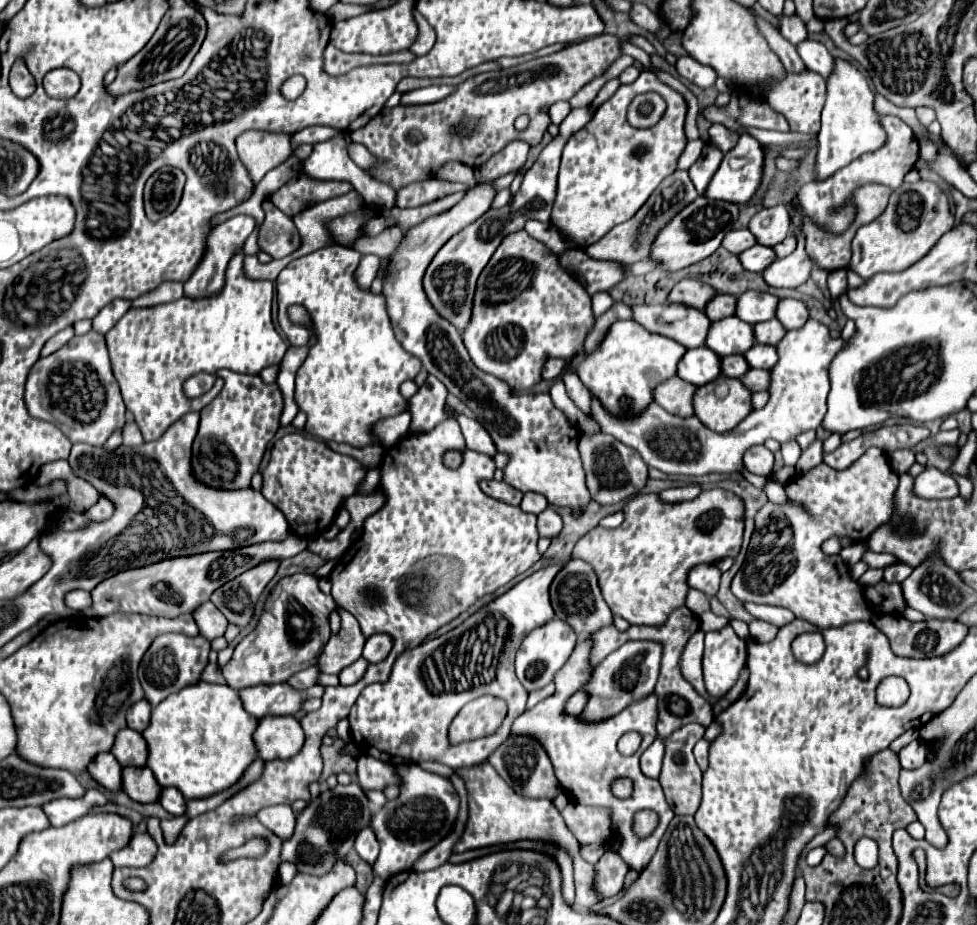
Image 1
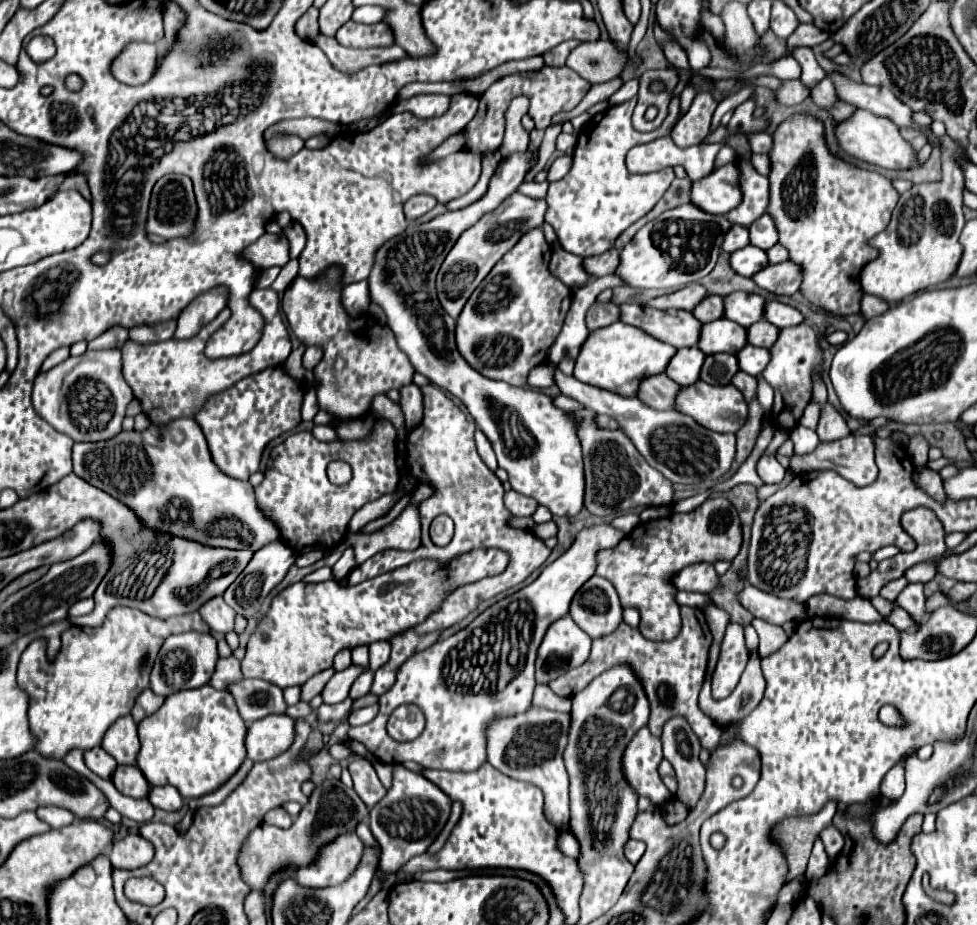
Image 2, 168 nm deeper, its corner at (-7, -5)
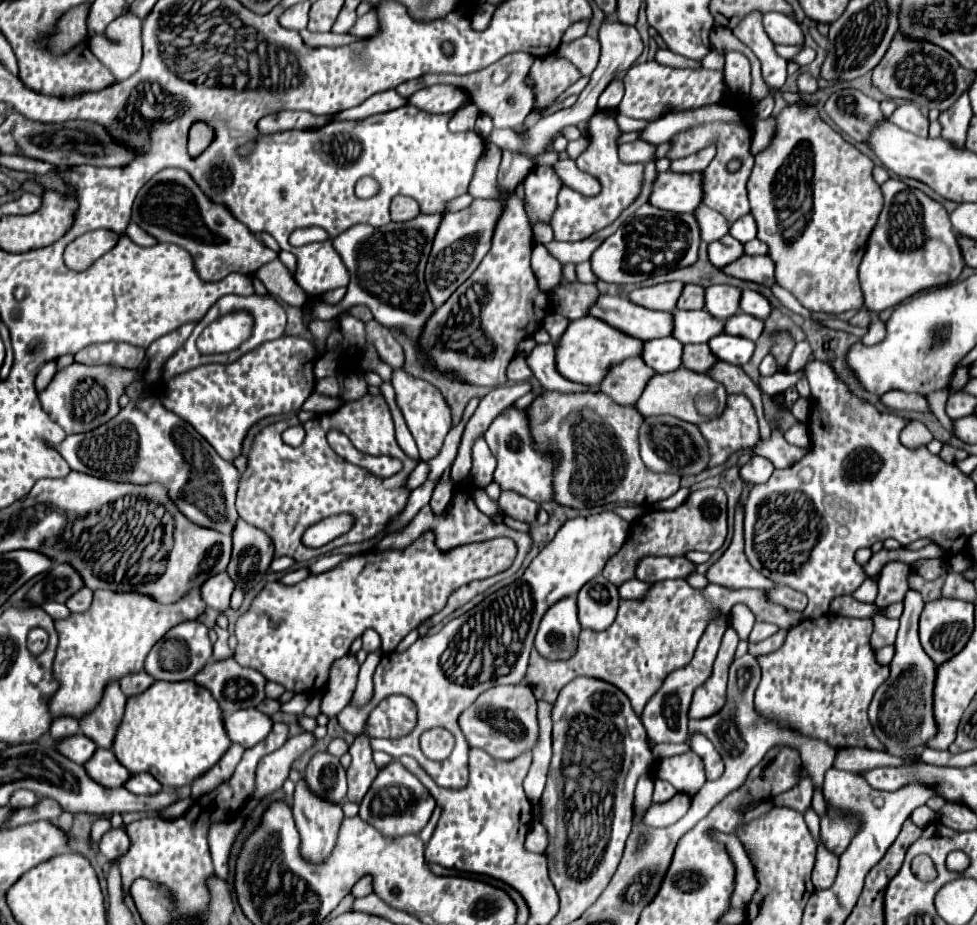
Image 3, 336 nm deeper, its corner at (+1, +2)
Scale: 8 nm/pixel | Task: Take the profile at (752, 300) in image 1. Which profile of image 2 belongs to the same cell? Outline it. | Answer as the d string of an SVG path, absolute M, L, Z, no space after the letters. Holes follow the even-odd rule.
M734 292L724 298L724 316L728 320L738 322L740 326L748 328L754 322L762 320L762 310L766 306L766 300L760 294L746 294L746 292Z

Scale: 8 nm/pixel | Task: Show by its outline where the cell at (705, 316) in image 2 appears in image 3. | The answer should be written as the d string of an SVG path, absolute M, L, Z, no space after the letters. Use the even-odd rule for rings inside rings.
M684 285L676 307L678 309L702 309L704 307L704 287Z

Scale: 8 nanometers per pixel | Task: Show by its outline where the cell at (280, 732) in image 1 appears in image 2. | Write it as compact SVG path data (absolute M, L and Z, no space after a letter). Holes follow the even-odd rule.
M286 714L268 716L250 724L246 734L248 758L254 762L264 762L284 754L294 742L294 726L296 720Z

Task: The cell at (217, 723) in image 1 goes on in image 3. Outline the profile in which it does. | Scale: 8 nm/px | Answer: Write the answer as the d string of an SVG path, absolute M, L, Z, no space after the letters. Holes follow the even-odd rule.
M156 681L142 695L134 695L134 699L128 699L122 723L120 723L114 743L112 743L112 751L114 751L116 759L130 773L148 771L162 783L162 787L180 789L184 785L190 785L200 775L204 775L210 767L214 767L230 745L232 743L224 731L222 711L208 689L198 687L194 681L180 681L180 683Z

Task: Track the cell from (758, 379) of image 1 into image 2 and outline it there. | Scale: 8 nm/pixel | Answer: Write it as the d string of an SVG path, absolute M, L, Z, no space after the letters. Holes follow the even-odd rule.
M738 372L734 378L732 378L732 384L744 394L746 402L750 402L754 396L756 396L756 386L758 386L758 378L746 374L746 372Z

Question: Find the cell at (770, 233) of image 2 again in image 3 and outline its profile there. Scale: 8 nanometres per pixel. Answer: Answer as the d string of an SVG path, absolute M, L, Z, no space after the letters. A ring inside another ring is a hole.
M744 215L742 219L734 221L730 225L730 235L734 239L738 239L740 243L746 243L746 241L754 239L756 237L756 221L754 221L754 217L752 215Z

